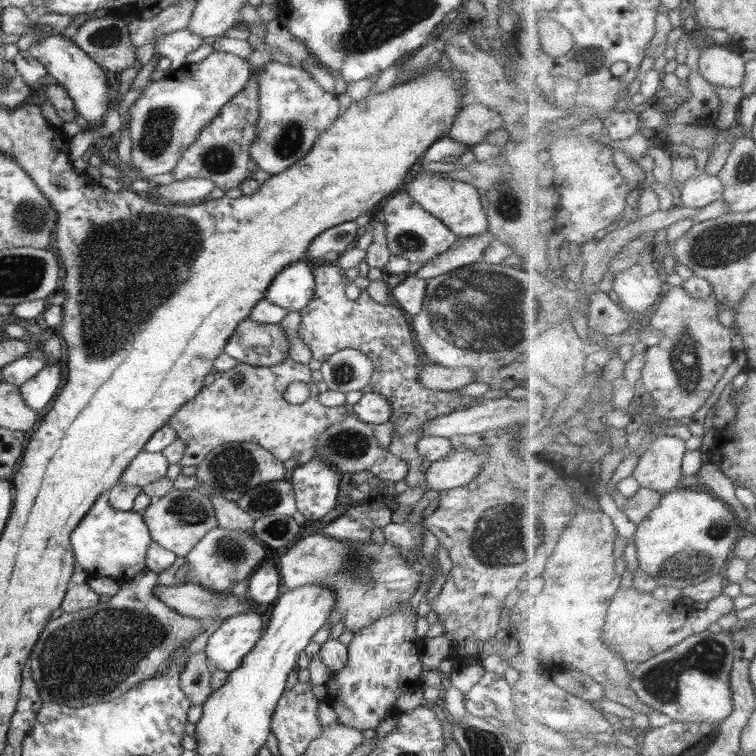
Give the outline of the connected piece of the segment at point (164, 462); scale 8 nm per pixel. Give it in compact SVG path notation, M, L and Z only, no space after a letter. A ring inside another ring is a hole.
M142 451L126 466L120 482L144 487L167 476L169 462L162 453Z

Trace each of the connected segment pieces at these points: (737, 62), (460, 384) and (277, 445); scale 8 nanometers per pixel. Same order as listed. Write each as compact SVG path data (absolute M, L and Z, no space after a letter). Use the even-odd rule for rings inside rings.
M712 42L710 47L702 49L700 73L713 86L742 88L748 74L747 60L725 44Z
M426 364L419 374L421 384L429 390L458 391L475 382L475 374L469 368L447 368L439 364Z
M290 358L272 367L251 366L250 364L239 362L234 369L227 372L216 371L214 375L216 377L214 383L208 387L203 387L200 393L192 398L191 402L182 406L167 423L168 426L176 431L176 436L186 441L186 444L184 444L186 445L184 456L179 462L182 467L200 464L206 458L207 453L221 444L226 444L226 442L252 442L269 450L282 462L292 460L296 454L300 454L297 458L300 464L310 462L310 460L318 456L316 454L316 439L318 439L318 435L328 426L352 416L349 406L329 408L318 402L320 392L311 376L309 366ZM234 375L242 375L244 379L239 384L234 384L232 382ZM296 382L304 382L309 387L310 397L302 404L292 405L284 399L283 395L288 386Z

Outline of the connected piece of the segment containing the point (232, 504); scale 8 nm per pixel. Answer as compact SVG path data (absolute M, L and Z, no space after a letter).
M209 494L217 518L217 526L232 530L253 532L255 519L244 512L236 501L222 497L222 494Z

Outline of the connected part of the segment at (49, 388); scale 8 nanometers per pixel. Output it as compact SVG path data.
M50 361L31 380L24 382L19 387L19 392L26 405L31 410L39 412L52 402L60 384L62 384L62 368L54 361Z

